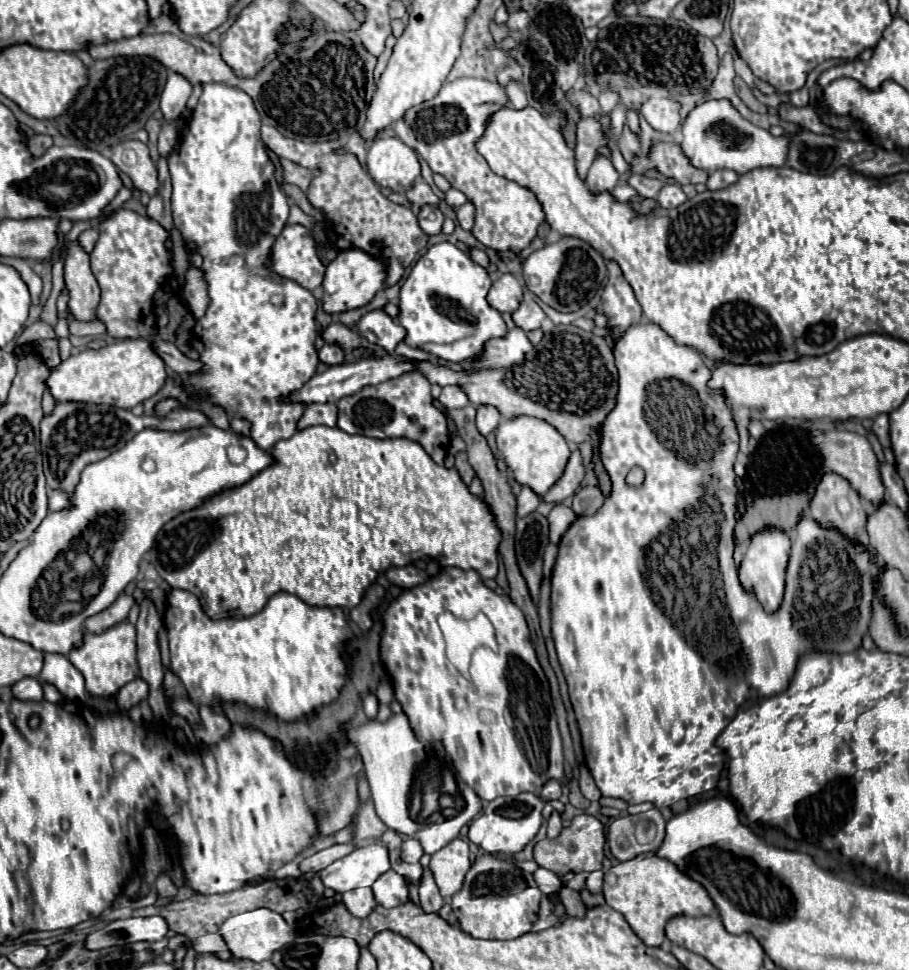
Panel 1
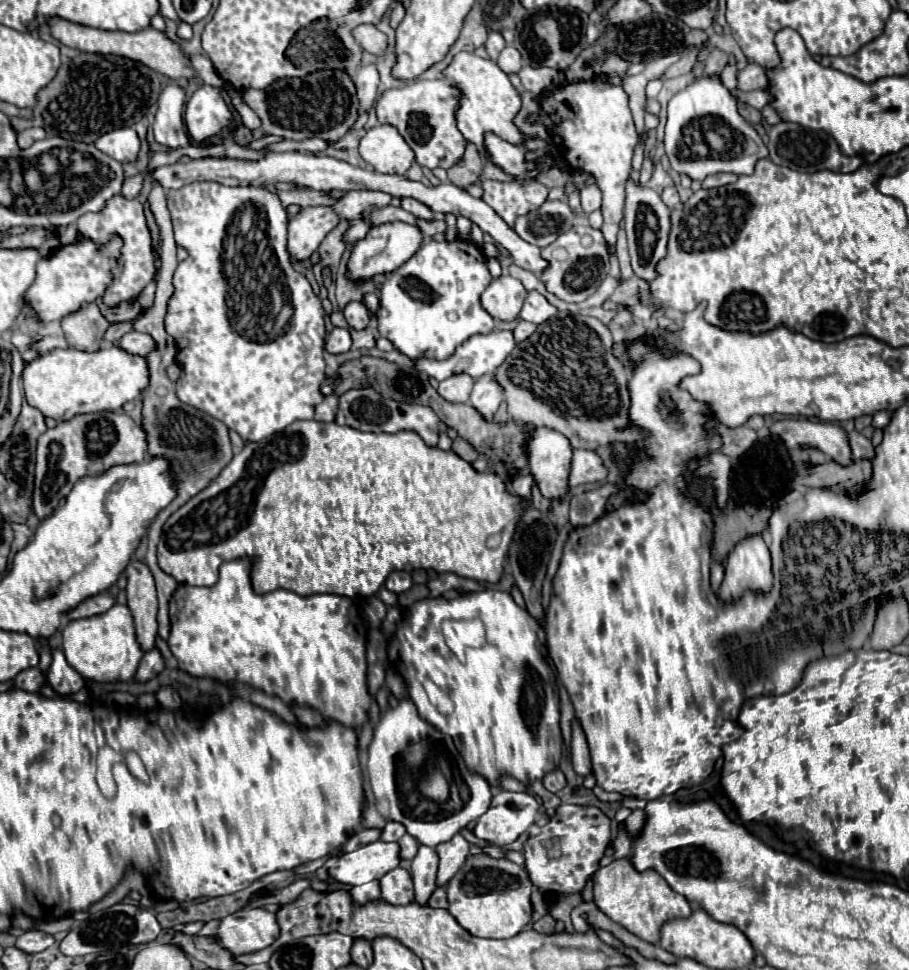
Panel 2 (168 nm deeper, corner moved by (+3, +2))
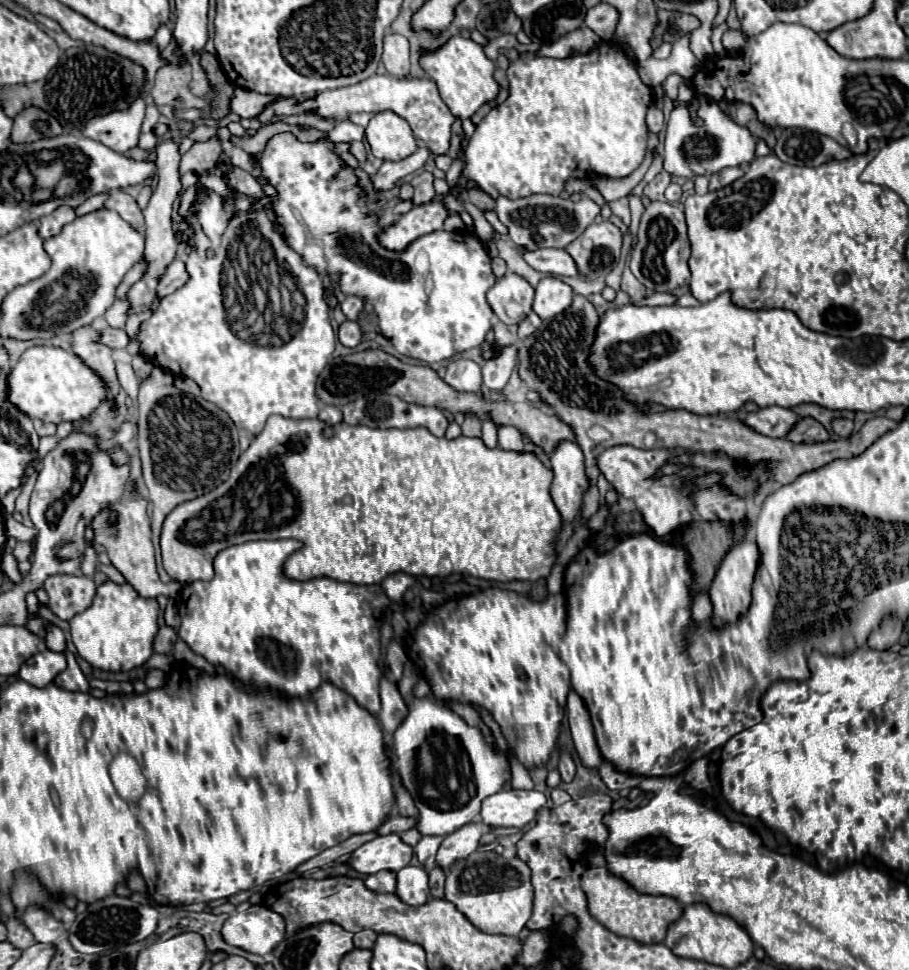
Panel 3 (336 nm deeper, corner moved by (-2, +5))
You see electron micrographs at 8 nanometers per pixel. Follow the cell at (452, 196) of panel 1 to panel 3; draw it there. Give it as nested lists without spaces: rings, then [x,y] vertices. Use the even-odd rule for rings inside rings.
[[[529,195],[525,199],[499,197],[497,207],[495,207],[499,221],[509,231],[509,239],[517,247],[523,247],[525,251],[535,251],[535,249],[543,249],[543,247],[565,249],[565,245],[573,243],[593,223],[593,219],[599,215],[599,211],[601,211],[601,207],[587,197],[573,203],[573,201],[565,201],[563,197],[553,197],[553,195]]]

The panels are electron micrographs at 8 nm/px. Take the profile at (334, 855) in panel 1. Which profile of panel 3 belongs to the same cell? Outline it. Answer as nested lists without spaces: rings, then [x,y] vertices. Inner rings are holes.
[[[393,815],[389,817],[377,831],[381,835],[389,835],[389,833],[403,833],[411,827],[417,825],[417,817],[403,817],[403,815]]]

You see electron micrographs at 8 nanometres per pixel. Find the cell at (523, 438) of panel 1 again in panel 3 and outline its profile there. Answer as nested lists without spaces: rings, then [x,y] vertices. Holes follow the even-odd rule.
[[[563,441],[551,455],[553,483],[551,497],[559,509],[563,523],[573,523],[583,505],[583,493],[589,489],[583,453],[577,443]]]

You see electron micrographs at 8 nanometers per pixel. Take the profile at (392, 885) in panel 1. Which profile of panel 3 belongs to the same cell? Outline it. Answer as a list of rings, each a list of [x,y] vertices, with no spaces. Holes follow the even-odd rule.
[[[413,865],[397,871],[397,895],[407,905],[423,905],[429,899],[427,871]]]

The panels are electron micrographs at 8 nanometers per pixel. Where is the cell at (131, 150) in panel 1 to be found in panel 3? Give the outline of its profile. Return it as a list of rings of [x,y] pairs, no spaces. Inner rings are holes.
[[[137,97],[137,101],[133,101],[133,105],[129,105],[125,111],[113,111],[87,121],[85,129],[81,129],[81,135],[103,143],[117,153],[125,153],[137,145],[143,117],[145,101]]]

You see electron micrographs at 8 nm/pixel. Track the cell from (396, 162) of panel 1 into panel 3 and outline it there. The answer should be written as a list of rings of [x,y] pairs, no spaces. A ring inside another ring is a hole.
[[[393,111],[375,113],[365,129],[365,137],[373,155],[383,161],[401,161],[417,151],[417,139],[409,123]]]

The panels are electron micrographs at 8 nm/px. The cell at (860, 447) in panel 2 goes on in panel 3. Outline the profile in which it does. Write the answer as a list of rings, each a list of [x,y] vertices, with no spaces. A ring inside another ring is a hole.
[[[833,419],[831,421],[831,429],[839,437],[849,437],[851,431],[853,431],[853,421],[851,419]]]

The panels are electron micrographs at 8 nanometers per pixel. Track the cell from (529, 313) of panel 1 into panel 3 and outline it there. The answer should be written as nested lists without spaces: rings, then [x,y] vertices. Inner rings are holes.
[[[543,277],[539,281],[539,285],[535,287],[533,311],[541,319],[555,317],[555,315],[563,313],[571,305],[573,297],[575,297],[573,289],[567,283],[563,283],[561,279],[557,279],[557,277]]]

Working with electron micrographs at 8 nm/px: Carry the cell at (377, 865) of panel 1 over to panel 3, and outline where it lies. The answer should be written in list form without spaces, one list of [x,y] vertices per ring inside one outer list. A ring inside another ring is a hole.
[[[379,835],[377,839],[361,845],[349,859],[349,865],[365,875],[387,871],[399,871],[409,865],[413,847],[403,843],[399,835]]]

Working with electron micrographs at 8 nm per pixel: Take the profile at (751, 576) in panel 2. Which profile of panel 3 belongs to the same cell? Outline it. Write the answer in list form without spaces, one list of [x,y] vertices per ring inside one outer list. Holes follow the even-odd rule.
[[[751,541],[737,543],[733,549],[729,549],[725,559],[721,561],[721,565],[715,573],[715,579],[709,587],[709,597],[711,597],[711,603],[713,603],[711,621],[713,621],[715,627],[735,623],[745,613],[745,591],[751,591],[753,575],[757,571],[757,561],[759,561],[759,551],[757,551],[757,545],[751,543]]]

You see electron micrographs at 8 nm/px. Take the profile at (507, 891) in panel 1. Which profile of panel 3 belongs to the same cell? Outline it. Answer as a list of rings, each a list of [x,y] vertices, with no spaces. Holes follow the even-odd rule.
[[[475,851],[469,857],[455,861],[447,871],[445,899],[483,933],[519,935],[533,909],[531,871],[519,857],[503,859],[495,851]],[[495,875],[499,875],[499,879]]]

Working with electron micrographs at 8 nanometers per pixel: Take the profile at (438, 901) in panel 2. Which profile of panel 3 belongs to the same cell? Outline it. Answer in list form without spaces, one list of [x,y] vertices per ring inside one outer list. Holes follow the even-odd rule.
[[[433,867],[429,871],[429,887],[431,887],[431,897],[441,899],[443,897],[443,883],[445,883],[445,871],[441,867]]]

